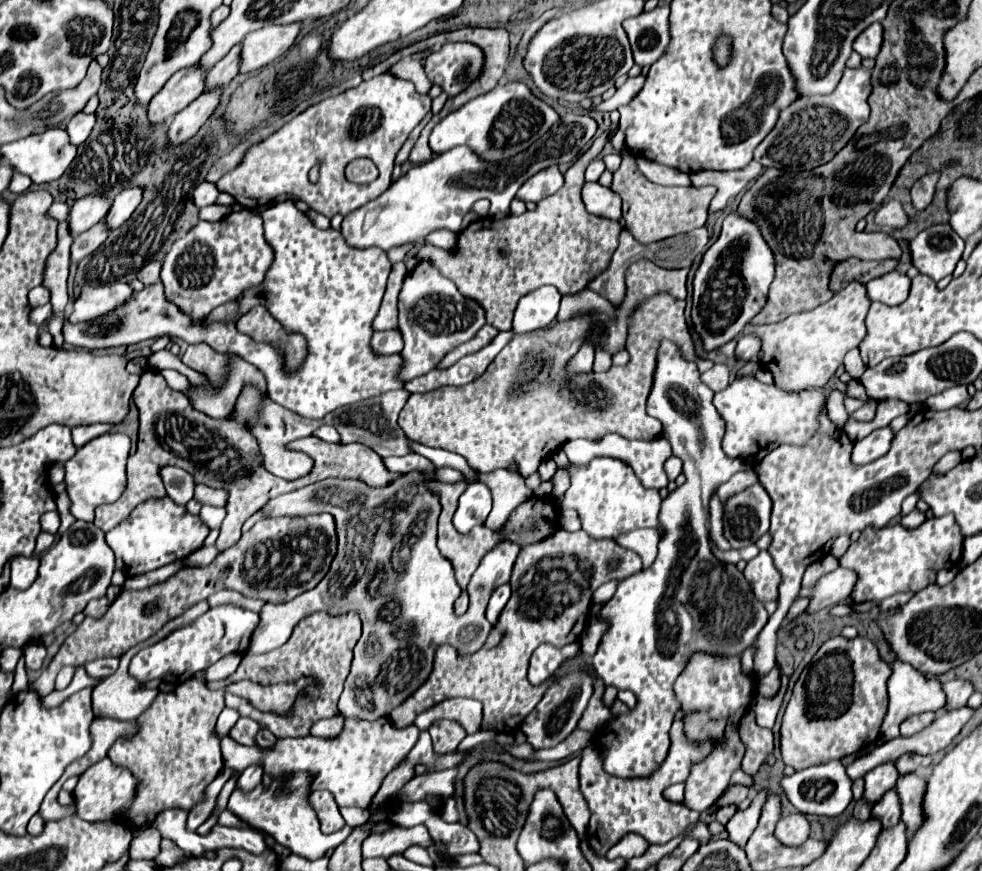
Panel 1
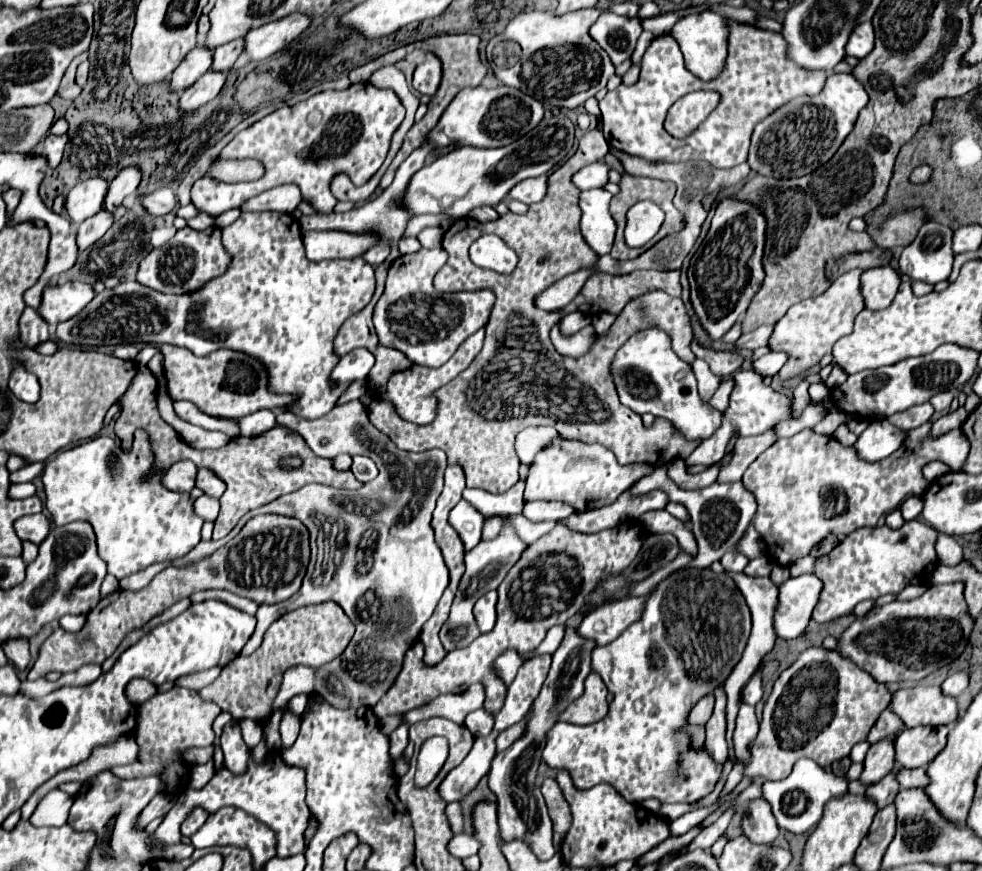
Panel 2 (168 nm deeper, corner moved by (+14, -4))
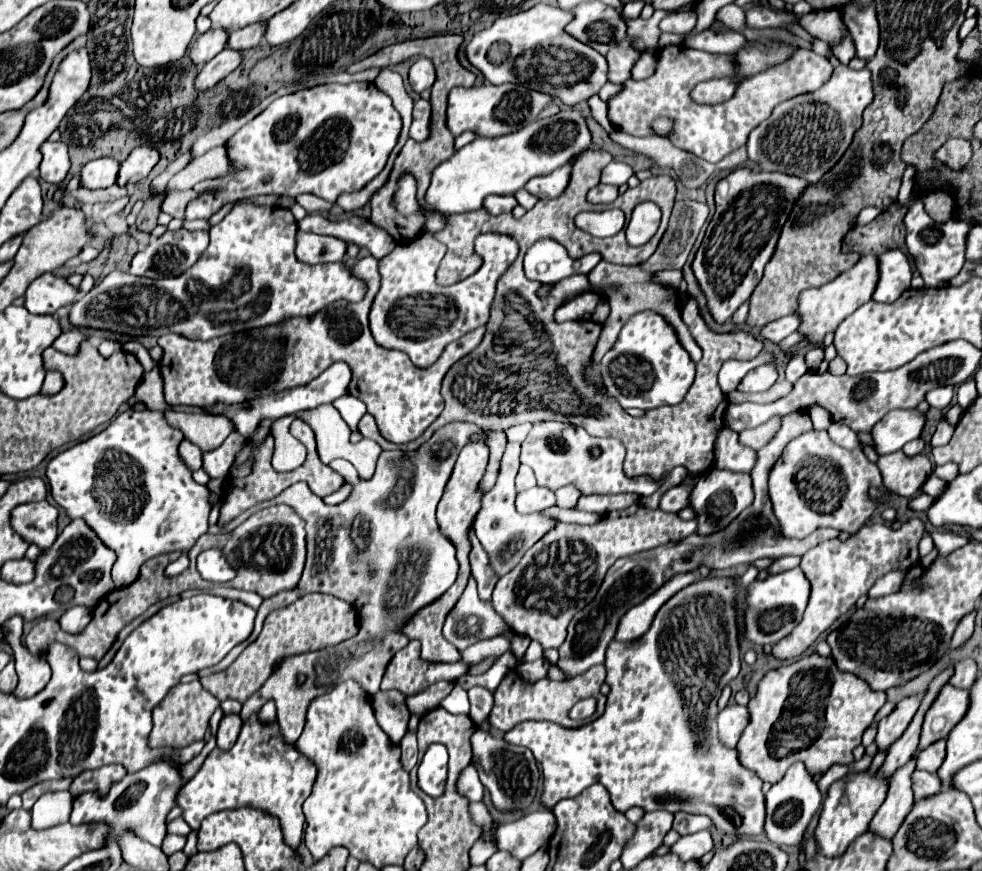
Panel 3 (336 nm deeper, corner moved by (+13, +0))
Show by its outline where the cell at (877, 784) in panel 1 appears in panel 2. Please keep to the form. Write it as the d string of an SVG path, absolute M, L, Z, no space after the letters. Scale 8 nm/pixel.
M887 736L885 740L879 740L877 744L873 744L867 752L867 758L863 762L863 774L861 774L861 782L865 784L873 784L877 780L881 780L881 776L885 776L885 772L891 772L895 768L895 742L897 736Z

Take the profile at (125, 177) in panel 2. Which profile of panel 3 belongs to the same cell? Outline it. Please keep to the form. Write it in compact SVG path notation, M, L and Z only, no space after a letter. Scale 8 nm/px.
M138 146L130 152L130 156L120 164L120 172L118 172L118 186L128 186L128 184L136 184L140 180L144 180L150 170L156 166L158 162L158 152L150 146Z

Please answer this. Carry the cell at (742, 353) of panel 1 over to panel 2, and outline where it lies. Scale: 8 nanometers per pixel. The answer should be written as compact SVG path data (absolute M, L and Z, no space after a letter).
M761 326L761 328L757 328L757 330L749 332L749 334L743 334L737 340L737 346L745 348L745 350L755 350L755 348L767 346L771 334L773 334L773 326Z

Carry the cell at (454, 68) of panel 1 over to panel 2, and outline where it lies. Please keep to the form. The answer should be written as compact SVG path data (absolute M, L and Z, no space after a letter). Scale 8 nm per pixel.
M429 52L425 62L419 64L413 72L413 88L419 94L433 96L435 90L439 88L439 82L441 82L441 62L437 62L437 56Z

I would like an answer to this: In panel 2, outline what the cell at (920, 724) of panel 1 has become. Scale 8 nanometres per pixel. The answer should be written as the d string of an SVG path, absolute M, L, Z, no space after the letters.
M883 710L881 716L879 716L879 720L877 720L875 724L877 724L877 726L871 728L869 738L867 738L869 744L875 744L877 740L881 740L881 738L885 738L885 736L889 736L889 734L899 734L901 728L903 728L901 720L899 720L897 714L891 712L891 710Z

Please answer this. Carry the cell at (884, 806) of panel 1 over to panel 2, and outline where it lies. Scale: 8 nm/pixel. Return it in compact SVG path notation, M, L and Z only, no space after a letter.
M889 772L879 782L867 786L867 796L873 798L879 808L883 808L885 804L893 804L893 800L895 800L895 796L897 796L899 790L901 790L901 786L899 786L895 774Z

